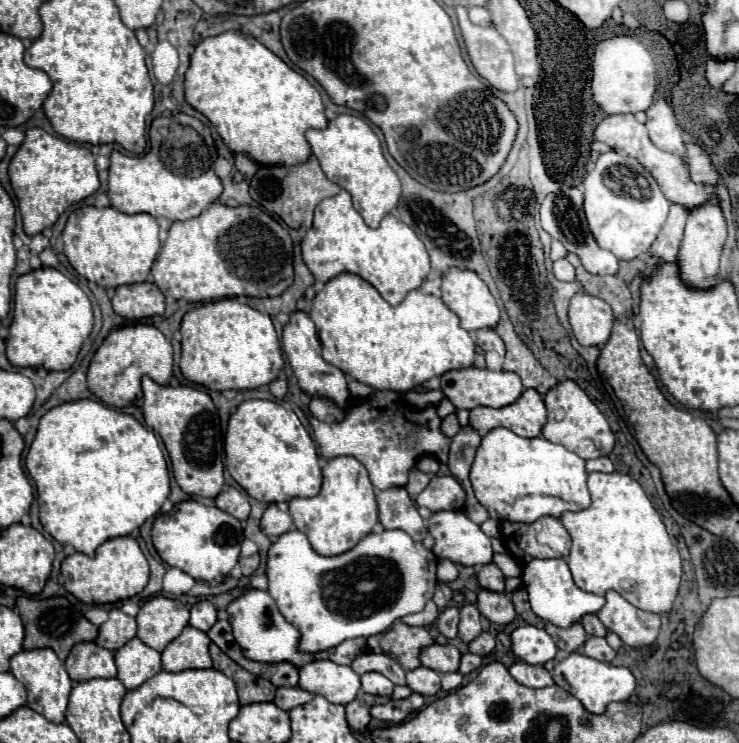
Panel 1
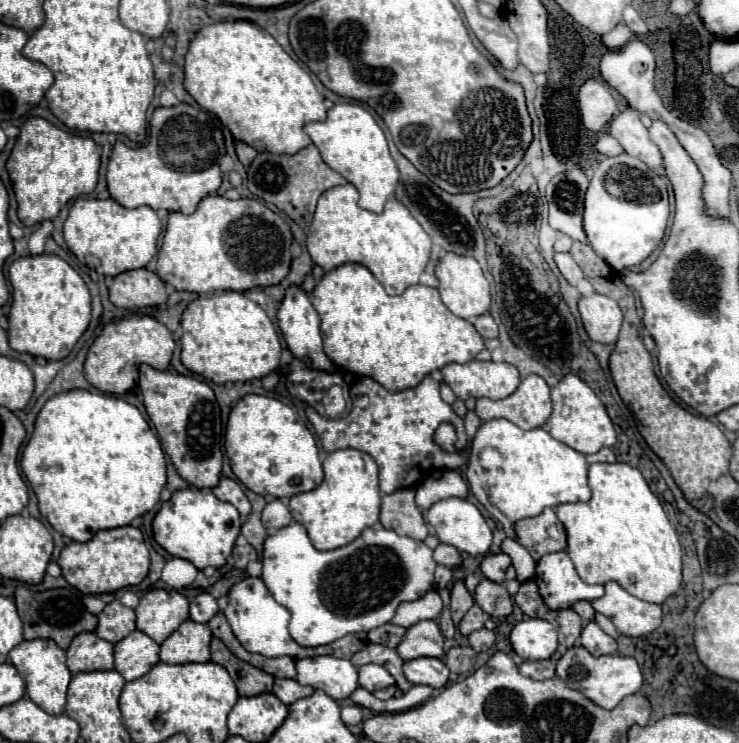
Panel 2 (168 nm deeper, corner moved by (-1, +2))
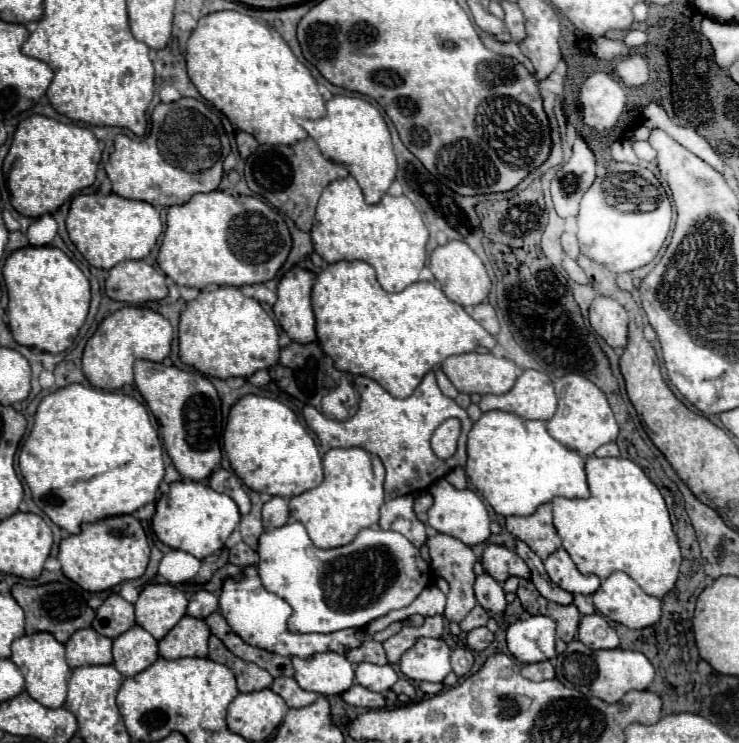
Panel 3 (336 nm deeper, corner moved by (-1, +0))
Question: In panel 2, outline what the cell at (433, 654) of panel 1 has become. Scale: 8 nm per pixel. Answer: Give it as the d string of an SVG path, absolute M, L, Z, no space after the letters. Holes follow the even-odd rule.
M422 620L412 624L402 642L396 646L396 652L402 660L412 660L420 656L440 658L444 654L444 636L434 620Z

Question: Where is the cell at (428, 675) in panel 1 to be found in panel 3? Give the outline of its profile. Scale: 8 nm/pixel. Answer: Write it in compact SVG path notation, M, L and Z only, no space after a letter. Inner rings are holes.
M418 640L400 660L400 670L408 680L442 682L450 672L450 648L444 640Z

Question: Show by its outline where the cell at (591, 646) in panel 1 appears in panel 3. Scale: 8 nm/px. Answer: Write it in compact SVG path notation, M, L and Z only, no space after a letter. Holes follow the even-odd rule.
M592 614L592 616L582 618L580 630L578 630L578 640L594 650L618 648L618 634L606 622L606 618L602 614Z

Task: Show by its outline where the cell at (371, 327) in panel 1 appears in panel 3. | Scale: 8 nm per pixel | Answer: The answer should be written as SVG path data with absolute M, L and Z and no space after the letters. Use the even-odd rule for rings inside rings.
M325 262L325 267L315 278L312 288L312 308L320 348L334 360L338 370L370 376L396 398L410 396L410 392L414 392L414 388L422 382L424 374L436 364L442 364L448 356L474 352L478 346L488 350L496 346L496 340L476 320L472 320L472 316L468 316L460 304L450 302L442 288L434 282L416 282L398 294L390 294L382 290L374 268L366 262Z

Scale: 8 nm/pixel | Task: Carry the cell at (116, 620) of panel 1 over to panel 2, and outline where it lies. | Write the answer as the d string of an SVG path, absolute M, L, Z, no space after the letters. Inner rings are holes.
M112 600L106 608L98 614L98 628L96 634L112 644L126 638L130 632L136 630L136 616L132 608L126 608L120 600Z

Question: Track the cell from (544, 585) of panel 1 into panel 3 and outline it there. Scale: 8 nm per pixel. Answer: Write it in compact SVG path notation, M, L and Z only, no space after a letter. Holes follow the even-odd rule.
M558 548L554 554L550 554L544 560L544 568L556 586L572 594L594 594L600 586L598 576L582 576L578 572L578 568L574 566L572 558L564 548Z

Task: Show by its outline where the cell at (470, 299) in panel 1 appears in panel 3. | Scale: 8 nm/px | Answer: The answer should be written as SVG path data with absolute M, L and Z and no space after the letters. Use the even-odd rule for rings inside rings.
M452 240L444 246L438 246L430 256L430 270L438 284L442 286L442 292L448 300L460 304L462 308L472 308L482 304L490 294L490 278L486 274L486 268L482 260L468 248L468 244L462 244L458 240Z

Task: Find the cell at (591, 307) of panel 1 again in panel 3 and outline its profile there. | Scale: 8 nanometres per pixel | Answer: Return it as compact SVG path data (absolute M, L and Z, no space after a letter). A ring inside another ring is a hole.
M598 296L592 300L588 310L588 320L592 328L598 332L602 340L606 340L612 348L626 346L626 326L628 326L628 314L626 310L608 296Z

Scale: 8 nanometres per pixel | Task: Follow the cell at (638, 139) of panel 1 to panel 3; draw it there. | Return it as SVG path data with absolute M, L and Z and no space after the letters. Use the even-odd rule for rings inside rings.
M636 140L636 142L632 142L632 148L634 148L634 152L640 160L644 160L644 162L654 162L656 160L656 152L652 150L652 146L648 142Z

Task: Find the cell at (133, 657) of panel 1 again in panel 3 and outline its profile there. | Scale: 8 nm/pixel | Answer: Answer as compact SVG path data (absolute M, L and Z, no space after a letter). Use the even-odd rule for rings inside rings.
M140 626L114 640L114 668L122 676L136 676L158 660L158 642Z

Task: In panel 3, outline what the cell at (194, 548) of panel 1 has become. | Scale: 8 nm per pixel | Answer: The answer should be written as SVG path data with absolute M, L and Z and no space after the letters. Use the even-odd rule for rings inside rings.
M182 480L172 482L170 492L156 502L152 528L162 544L174 550L190 552L192 556L198 556L198 560L204 560L206 556L220 552L224 548L228 536L238 526L238 522L240 512L230 496L214 492L210 486L202 482Z

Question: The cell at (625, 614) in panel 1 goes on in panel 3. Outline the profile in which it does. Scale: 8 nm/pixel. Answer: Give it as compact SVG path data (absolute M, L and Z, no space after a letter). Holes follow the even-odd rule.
M614 572L594 592L596 610L630 628L646 628L660 620L660 600L646 594L628 574Z

